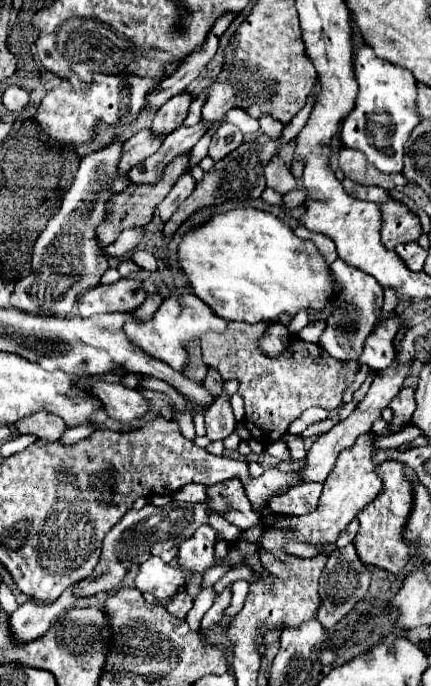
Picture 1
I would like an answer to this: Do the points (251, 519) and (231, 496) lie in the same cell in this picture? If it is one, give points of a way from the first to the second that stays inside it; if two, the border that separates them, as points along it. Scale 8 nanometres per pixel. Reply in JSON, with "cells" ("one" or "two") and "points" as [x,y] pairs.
{"cells":"two","points":[[225,518],[225,512],[231,512],[231,510],[233,510],[233,508],[238,507],[238,505],[241,504],[243,500],[249,500]]}

